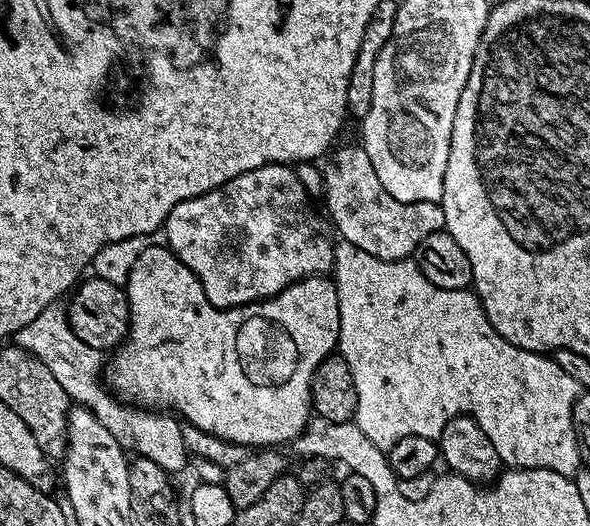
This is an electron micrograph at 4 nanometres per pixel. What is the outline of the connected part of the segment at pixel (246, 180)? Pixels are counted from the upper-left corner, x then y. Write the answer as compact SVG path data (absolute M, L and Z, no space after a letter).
M266 164L257 170L237 174L237 178L220 188L173 206L165 225L166 247L193 270L205 290L205 298L209 298L213 306L236 308L267 300L298 280L330 273L335 267L336 241L331 240L330 231L327 233L323 229L324 217L319 217L311 204L314 204L312 197L308 196L305 186L301 186L294 167Z

